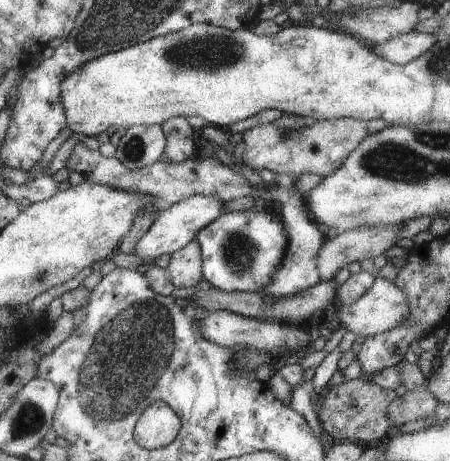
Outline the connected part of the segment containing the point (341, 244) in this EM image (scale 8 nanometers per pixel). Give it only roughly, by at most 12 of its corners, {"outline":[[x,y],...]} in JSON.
{"outline":[[399,226],[354,227],[327,238],[315,261],[331,280],[343,265],[395,246]]}

